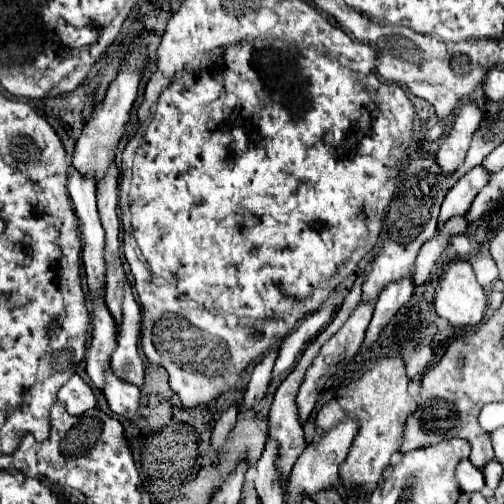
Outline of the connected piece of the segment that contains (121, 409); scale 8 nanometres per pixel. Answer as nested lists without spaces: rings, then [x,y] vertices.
[[[108,372],[106,376],[104,396],[110,410],[128,420],[132,420],[140,408],[140,388],[136,388],[134,384],[124,384],[112,372]]]

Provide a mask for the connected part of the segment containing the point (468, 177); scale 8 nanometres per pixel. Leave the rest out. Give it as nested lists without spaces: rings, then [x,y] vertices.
[[[482,166],[472,168],[468,174],[464,174],[446,194],[442,210],[440,210],[440,218],[438,218],[438,228],[444,226],[450,218],[454,216],[464,216],[472,204],[472,200],[476,198],[476,194],[486,186],[490,174],[484,172]]]

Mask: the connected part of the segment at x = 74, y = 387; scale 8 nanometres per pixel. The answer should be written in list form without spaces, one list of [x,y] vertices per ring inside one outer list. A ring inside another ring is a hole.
[[[74,374],[60,388],[58,400],[66,406],[68,414],[72,414],[72,416],[82,416],[84,412],[88,412],[96,406],[96,396],[94,396],[92,388],[78,374]]]

